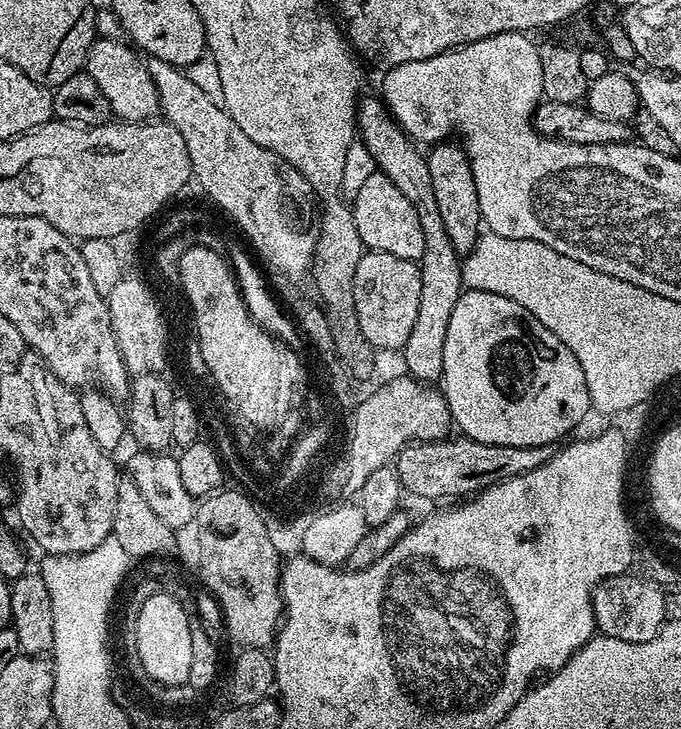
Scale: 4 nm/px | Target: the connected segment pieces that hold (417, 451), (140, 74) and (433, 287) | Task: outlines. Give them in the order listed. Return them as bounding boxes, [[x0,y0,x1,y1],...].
[[394,438,554,500],[86,39,160,124],[356,95,463,384]]

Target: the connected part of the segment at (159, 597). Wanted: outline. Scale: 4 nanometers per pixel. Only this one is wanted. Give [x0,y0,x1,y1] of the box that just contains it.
[139,591,193,687]

